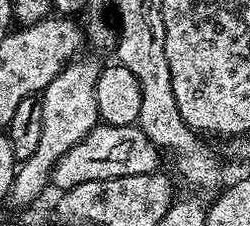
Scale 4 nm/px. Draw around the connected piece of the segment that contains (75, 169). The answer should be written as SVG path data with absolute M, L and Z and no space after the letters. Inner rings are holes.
M95 125L76 147L72 147L54 165L52 174L53 188L65 191L80 183L92 183L92 179L116 179L124 175L144 175L159 168L160 150L144 135L144 131L133 125Z

